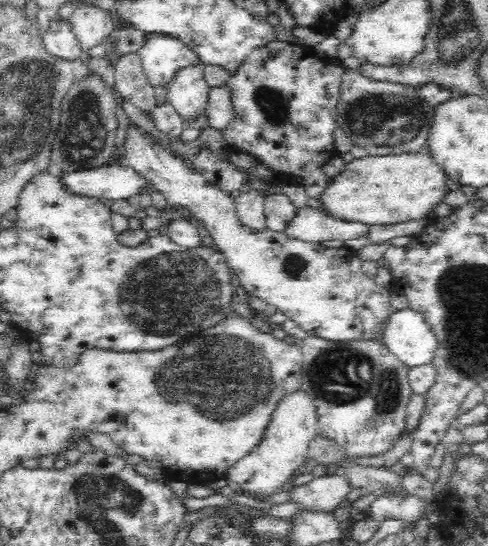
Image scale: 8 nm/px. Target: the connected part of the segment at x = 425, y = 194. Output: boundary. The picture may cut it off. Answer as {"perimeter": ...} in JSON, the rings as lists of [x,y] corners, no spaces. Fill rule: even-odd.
{"perimeter":[[[425,150],[414,153],[401,153],[391,156],[366,156],[354,158],[345,165],[345,169],[331,178],[324,190],[321,202],[330,216],[344,221],[357,221],[366,225],[394,225],[405,221],[416,221],[432,218],[428,215],[436,205],[443,202],[444,196],[450,191],[446,186],[448,175]]]}

